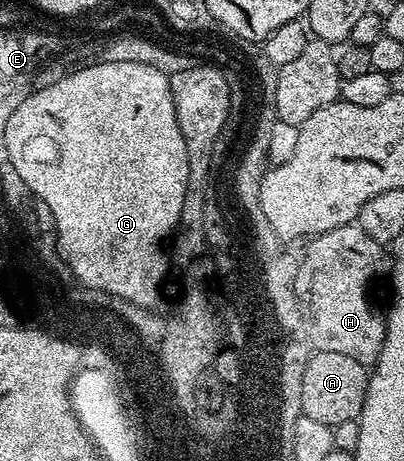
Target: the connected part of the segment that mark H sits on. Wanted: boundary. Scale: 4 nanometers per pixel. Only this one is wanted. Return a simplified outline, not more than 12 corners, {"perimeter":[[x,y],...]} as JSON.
{"perimeter":[[356,223],[327,230],[297,291],[321,352],[372,366],[386,249]]}

